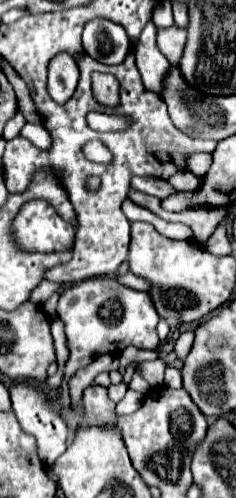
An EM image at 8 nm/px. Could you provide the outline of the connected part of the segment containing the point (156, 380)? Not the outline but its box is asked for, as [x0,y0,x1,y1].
[141,352,176,387]

